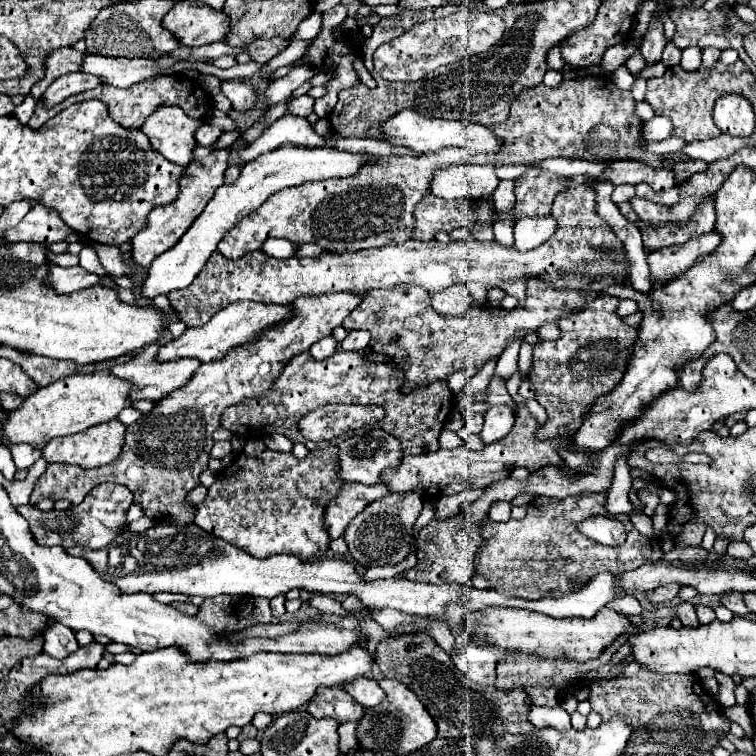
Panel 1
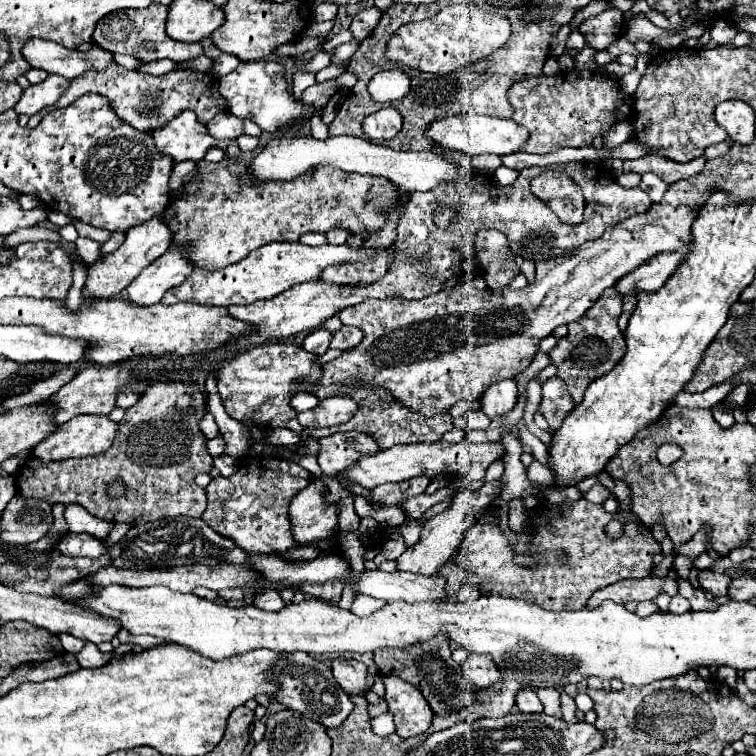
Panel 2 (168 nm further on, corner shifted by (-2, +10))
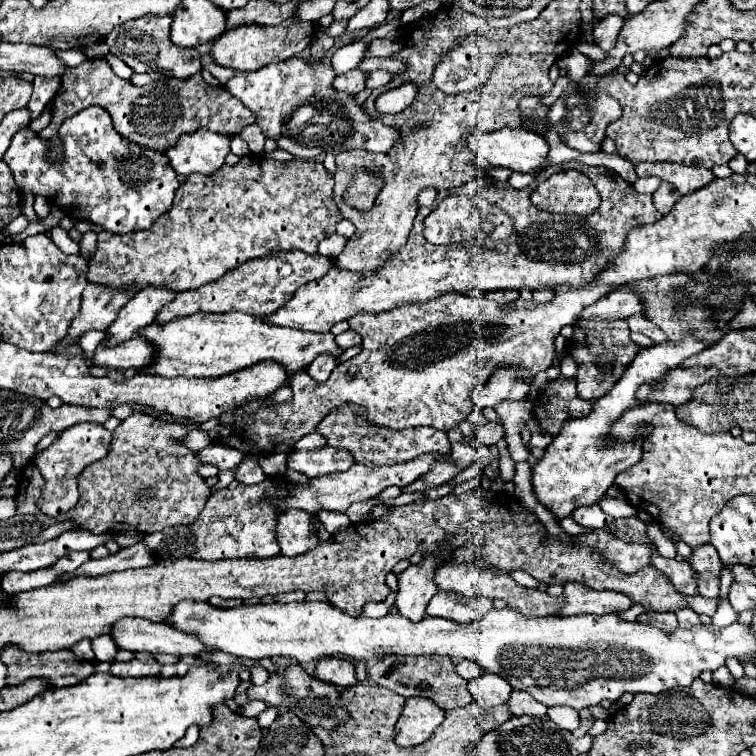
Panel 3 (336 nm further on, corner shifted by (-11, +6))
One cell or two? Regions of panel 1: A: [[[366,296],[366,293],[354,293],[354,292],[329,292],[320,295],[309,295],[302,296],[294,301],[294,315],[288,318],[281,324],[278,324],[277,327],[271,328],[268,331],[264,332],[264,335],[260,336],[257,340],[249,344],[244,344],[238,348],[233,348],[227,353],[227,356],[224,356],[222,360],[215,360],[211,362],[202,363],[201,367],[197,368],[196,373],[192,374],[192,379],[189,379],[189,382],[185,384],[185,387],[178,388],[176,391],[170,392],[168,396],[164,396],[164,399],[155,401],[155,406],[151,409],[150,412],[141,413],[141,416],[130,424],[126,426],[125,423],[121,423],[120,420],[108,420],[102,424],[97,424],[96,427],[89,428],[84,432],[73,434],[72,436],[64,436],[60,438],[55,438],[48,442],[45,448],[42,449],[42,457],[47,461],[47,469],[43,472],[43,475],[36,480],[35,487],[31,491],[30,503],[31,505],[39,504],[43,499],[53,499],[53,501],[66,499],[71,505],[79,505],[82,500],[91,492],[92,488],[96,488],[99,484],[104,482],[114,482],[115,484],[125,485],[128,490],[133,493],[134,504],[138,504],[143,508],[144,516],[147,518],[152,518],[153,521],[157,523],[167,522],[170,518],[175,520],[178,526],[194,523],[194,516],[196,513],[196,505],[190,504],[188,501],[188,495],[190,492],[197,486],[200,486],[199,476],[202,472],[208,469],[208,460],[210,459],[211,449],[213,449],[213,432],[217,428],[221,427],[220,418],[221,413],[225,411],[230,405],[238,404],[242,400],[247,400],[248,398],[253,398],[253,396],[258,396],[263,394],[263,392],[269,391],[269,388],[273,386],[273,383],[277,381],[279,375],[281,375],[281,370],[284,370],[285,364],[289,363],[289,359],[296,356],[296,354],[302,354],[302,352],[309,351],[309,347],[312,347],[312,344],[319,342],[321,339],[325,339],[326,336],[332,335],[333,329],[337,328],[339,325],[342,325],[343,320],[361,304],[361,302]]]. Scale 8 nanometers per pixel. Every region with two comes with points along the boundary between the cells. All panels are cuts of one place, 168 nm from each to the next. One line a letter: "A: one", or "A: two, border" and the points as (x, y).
A: two, border (126, 426), (120, 454), (109, 463), (90, 468), (62, 462), (48, 463)

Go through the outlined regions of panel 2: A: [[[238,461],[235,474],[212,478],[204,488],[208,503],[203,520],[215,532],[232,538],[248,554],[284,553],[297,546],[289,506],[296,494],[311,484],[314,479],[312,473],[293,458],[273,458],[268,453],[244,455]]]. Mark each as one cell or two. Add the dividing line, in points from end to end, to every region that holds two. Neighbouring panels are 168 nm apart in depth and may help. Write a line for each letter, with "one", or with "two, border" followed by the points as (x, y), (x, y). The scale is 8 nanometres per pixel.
A: one

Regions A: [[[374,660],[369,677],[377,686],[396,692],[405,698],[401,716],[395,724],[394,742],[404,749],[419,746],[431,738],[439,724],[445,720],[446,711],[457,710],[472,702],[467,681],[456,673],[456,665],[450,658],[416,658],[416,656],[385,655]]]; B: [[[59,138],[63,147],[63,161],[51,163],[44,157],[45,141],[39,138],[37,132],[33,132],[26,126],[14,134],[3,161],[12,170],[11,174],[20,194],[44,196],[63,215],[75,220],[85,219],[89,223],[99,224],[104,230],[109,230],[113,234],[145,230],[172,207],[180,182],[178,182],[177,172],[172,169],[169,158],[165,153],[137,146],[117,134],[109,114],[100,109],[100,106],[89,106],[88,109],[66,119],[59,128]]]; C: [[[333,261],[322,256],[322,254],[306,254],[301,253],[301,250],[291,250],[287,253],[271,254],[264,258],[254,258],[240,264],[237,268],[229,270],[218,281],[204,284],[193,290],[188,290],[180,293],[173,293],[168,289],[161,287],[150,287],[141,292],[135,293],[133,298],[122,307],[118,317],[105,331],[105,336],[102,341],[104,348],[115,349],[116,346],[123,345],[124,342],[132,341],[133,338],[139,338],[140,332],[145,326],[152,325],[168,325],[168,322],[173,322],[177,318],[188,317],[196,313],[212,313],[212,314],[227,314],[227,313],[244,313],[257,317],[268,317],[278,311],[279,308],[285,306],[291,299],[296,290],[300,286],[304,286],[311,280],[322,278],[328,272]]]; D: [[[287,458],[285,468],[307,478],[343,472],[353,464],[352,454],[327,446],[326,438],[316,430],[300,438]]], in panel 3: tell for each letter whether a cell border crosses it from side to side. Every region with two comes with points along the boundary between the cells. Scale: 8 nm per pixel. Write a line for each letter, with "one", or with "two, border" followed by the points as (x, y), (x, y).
A: two, border (405, 699), (412, 696), (429, 697), (445, 711)
B: one
C: two, border (176, 293), (156, 313), (155, 322)
D: two, border (326, 446), (324, 445), (316, 449), (294, 449)

